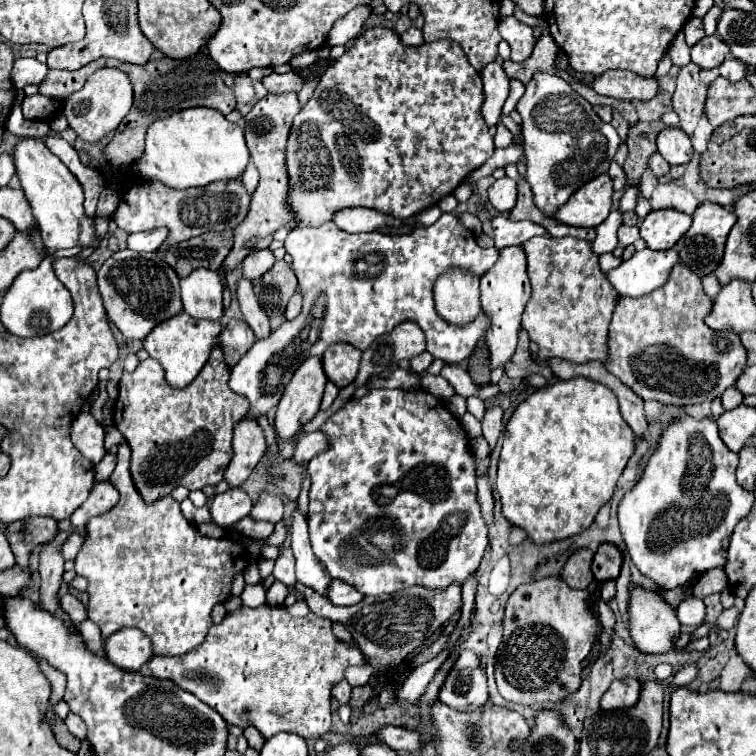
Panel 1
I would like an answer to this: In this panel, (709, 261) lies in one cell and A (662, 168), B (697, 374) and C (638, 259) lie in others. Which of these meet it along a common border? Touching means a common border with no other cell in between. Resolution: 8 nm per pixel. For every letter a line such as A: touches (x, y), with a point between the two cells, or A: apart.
A: apart
B: touches (691, 269)
C: touches (677, 254)

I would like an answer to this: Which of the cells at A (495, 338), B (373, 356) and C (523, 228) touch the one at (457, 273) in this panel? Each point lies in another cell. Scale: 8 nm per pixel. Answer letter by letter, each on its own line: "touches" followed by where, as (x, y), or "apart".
A: touches (480, 294)
B: apart
C: apart

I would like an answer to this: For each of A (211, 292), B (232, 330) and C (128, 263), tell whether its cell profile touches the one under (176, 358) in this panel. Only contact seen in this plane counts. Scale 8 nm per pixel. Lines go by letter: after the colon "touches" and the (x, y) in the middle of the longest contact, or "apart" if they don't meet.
A: touches (201, 318)
B: touches (221, 333)
C: touches (161, 322)

